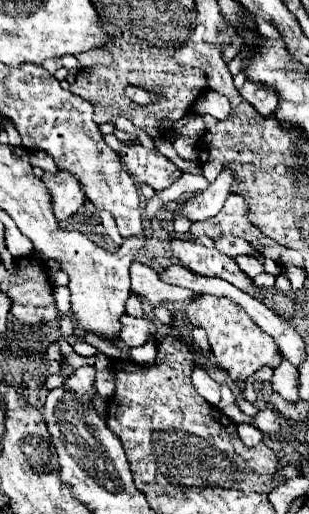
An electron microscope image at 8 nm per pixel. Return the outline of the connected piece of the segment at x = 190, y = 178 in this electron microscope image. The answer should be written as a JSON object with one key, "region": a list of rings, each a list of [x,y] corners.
{"region":[[[184,173],[174,185],[170,185],[168,189],[156,193],[156,195],[148,201],[146,205],[146,215],[148,219],[151,220],[156,217],[158,207],[162,207],[162,205],[166,205],[166,203],[170,203],[170,201],[182,203],[184,199],[188,199],[188,197],[192,197],[192,195],[204,191],[206,187],[208,187],[208,181],[202,179],[202,175]]]}

